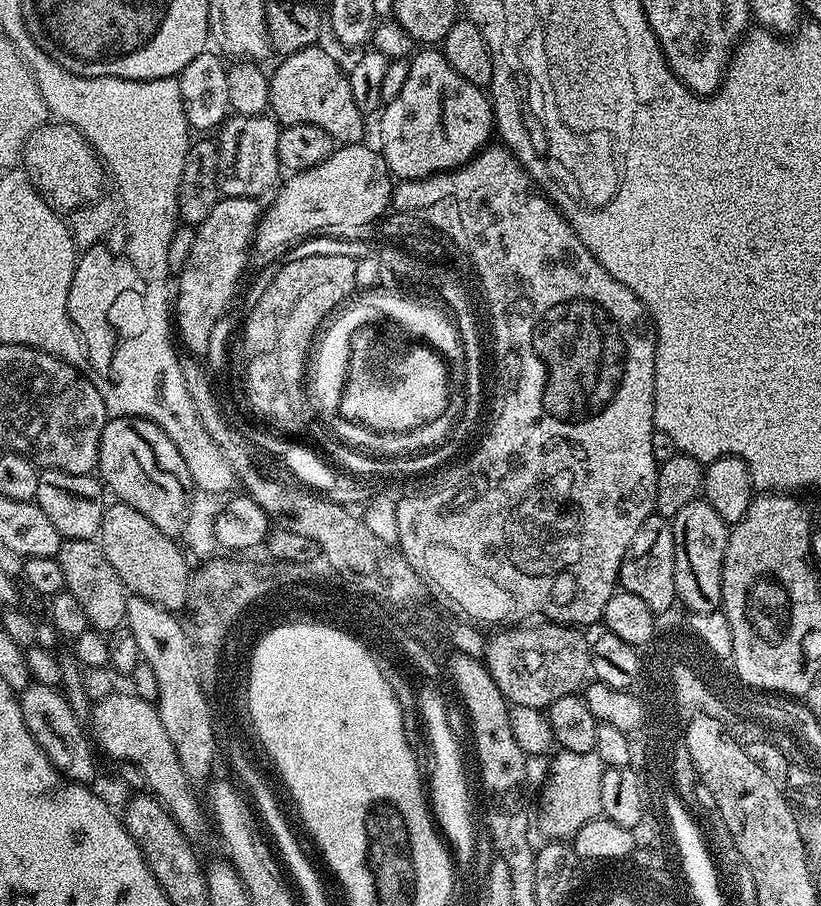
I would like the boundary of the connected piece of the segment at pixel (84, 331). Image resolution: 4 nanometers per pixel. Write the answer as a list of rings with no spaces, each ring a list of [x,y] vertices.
[[[96,253],[84,258],[76,274],[74,286],[70,286],[70,293],[67,294],[68,316],[74,316],[76,324],[80,326],[78,337],[84,344],[90,364],[96,364],[98,368],[106,368],[108,356],[112,350],[112,332],[106,324],[108,306],[118,292],[122,292],[124,288],[130,288],[132,284],[134,284],[134,272],[128,268],[128,265],[115,260],[112,254]]]

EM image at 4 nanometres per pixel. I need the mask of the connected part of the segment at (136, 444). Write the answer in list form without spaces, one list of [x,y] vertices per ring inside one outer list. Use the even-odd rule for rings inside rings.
[[[112,416],[102,430],[98,476],[106,485],[107,491],[116,495],[113,497],[119,503],[134,506],[134,510],[146,514],[146,518],[150,518],[150,522],[154,522],[154,526],[158,526],[162,534],[173,538],[181,535],[190,518],[194,485],[178,447],[174,446],[174,442],[154,422],[143,420],[140,416]]]

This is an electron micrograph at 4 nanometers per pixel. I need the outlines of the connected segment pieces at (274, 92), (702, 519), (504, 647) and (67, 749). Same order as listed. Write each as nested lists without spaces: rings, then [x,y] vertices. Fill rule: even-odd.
[[[324,46],[303,48],[283,57],[268,77],[271,115],[281,125],[312,123],[330,134],[337,145],[359,144],[364,137],[365,113],[358,110],[354,94],[350,94],[348,73],[324,49]]]
[[[703,498],[678,510],[670,523],[674,534],[674,586],[679,603],[685,604],[689,613],[717,611],[721,607],[722,566],[728,545],[729,524]]]
[[[539,623],[533,628],[508,626],[493,631],[496,633],[487,637],[482,660],[509,705],[547,710],[558,698],[579,693],[585,687],[592,666],[592,649],[589,637],[584,637],[579,627]]]
[[[32,682],[19,693],[18,699],[22,718],[26,722],[26,730],[30,730],[34,742],[42,746],[42,754],[50,758],[52,765],[67,780],[72,780],[75,784],[91,785],[92,779],[96,776],[97,753],[94,751],[93,741],[86,728],[79,725],[77,719],[74,718],[73,711],[70,710],[70,705],[61,689]],[[92,748],[94,753],[92,753]]]

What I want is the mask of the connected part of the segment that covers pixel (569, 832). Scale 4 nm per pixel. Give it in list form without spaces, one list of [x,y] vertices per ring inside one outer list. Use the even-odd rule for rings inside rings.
[[[560,750],[551,757],[548,779],[538,792],[540,828],[548,835],[545,837],[571,838],[578,830],[582,830],[582,826],[586,826],[586,822],[595,820],[601,815],[602,774],[605,767],[596,751],[574,754]]]

